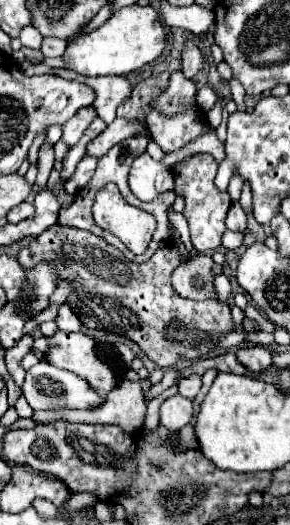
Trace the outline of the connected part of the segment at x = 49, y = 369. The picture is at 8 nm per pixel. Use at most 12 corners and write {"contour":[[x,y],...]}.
{"contour":[[41,362],[21,390],[33,410],[95,410],[87,380]]}

